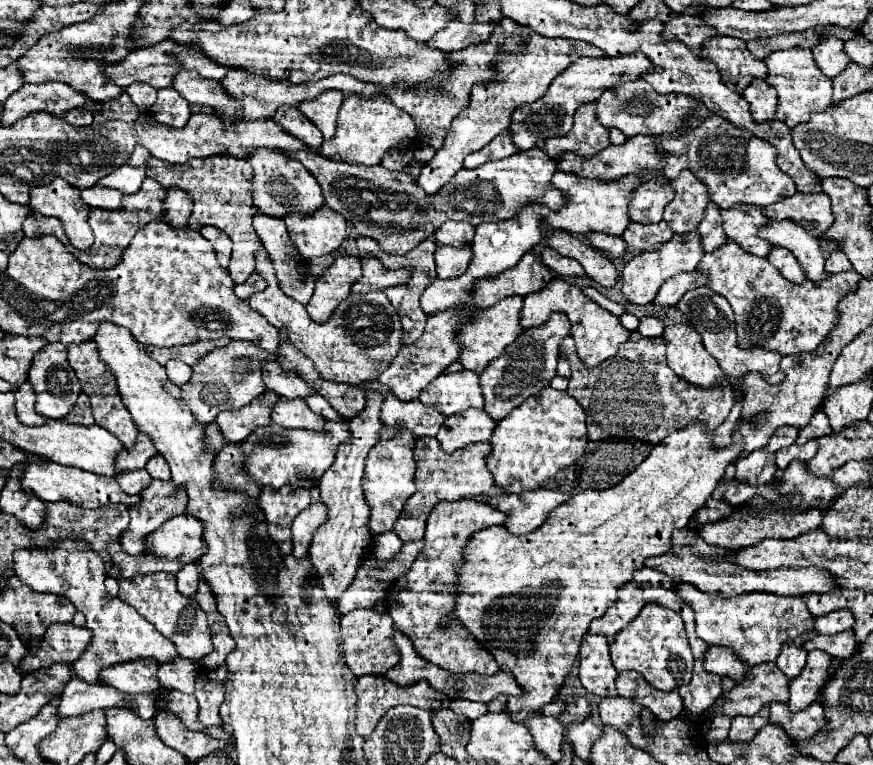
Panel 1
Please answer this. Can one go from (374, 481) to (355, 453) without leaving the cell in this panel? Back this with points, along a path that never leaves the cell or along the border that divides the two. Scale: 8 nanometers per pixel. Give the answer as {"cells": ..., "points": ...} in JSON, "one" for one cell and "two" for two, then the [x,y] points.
{"cells":"two","points":[[374,539],[369,536],[368,525],[371,508],[369,508],[364,497],[363,478],[365,477],[366,457],[370,449],[379,440]]}

